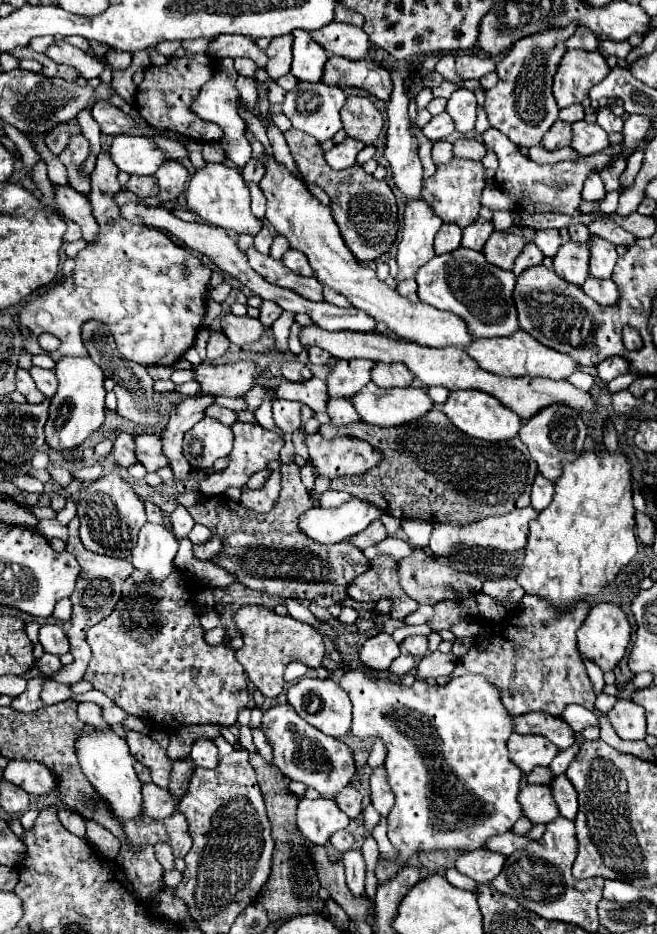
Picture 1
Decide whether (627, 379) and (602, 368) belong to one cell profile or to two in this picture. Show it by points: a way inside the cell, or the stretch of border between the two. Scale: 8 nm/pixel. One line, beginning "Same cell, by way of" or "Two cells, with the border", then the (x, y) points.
Two cells, with the border (607, 382), (612, 381), (613, 379), (615, 379), (615, 377), (630, 372)

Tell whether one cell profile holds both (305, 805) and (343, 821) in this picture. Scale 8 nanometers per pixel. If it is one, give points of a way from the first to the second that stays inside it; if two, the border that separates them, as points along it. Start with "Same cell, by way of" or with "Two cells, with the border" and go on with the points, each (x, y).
Same cell, by way of (324, 817)

